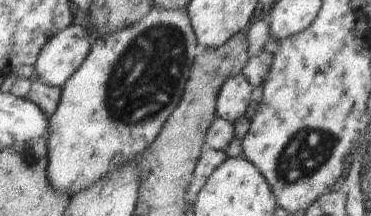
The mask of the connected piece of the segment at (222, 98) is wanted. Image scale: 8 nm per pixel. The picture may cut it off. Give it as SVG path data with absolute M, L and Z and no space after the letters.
M242 73L228 78L220 88L215 105L216 116L234 124L247 112L252 86Z

